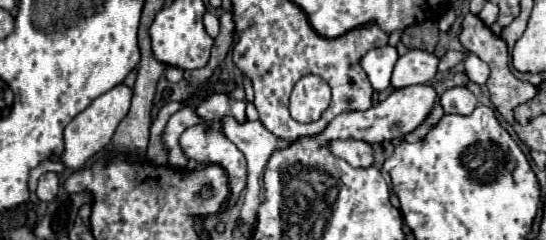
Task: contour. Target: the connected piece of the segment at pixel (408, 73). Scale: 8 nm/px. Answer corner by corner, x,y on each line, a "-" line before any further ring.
409,50
397,60
391,76
391,86
399,90
411,84
425,84
435,78
437,64
439,60
433,54
425,50

